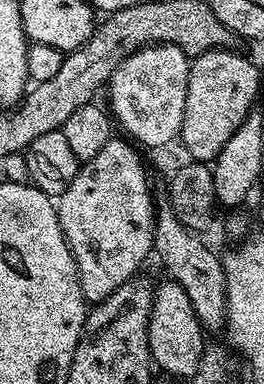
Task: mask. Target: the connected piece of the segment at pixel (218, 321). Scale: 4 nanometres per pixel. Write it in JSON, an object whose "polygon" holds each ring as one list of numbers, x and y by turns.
{"polygon":[[158,194,155,200,154,254,163,263,167,271,165,273,185,289,192,302,194,315,204,330,209,333,217,330,220,332,227,320,227,290,222,258,177,219,168,194]]}

